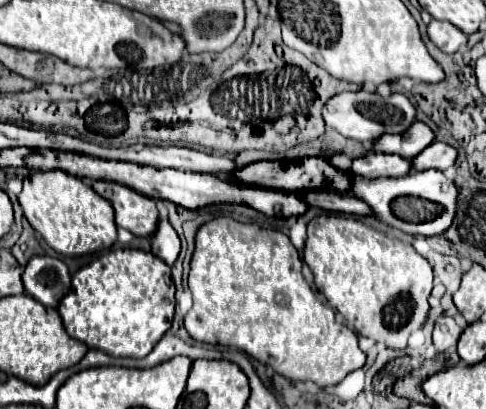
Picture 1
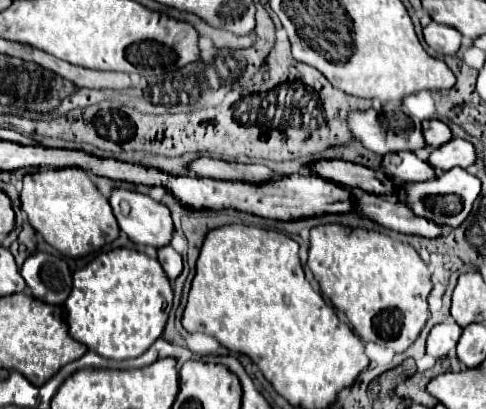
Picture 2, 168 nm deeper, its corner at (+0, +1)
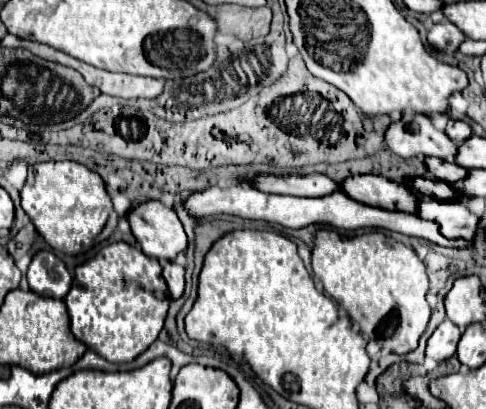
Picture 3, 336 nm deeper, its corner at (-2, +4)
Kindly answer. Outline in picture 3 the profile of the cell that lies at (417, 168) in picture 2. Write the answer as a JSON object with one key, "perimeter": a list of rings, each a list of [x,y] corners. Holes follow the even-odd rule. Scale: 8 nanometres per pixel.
{"perimeter":[[[429,157],[423,161],[425,167],[427,167],[427,173],[439,181],[445,181],[449,185],[457,185],[465,175],[467,171],[455,163],[449,163],[449,161],[443,161],[443,159],[435,159],[435,157]]]}

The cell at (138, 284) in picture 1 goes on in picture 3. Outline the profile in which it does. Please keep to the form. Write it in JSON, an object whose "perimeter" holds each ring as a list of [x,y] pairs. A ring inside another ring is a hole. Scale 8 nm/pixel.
{"perimeter":[[[109,243],[95,257],[75,267],[73,285],[65,297],[65,303],[71,319],[71,333],[89,349],[95,349],[99,355],[103,355],[107,361],[125,363],[135,359],[157,339],[165,325],[171,295],[157,259],[147,257],[139,247],[127,243]]]}

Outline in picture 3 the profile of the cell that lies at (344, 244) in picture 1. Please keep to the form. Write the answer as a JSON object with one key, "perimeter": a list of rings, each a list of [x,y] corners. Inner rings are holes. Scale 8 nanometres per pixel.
{"perimeter":[[[319,229],[313,245],[313,273],[323,283],[323,289],[349,313],[351,321],[359,325],[359,331],[363,335],[379,341],[383,347],[397,355],[409,353],[417,347],[417,341],[429,323],[431,309],[429,303],[425,301],[425,295],[429,291],[427,271],[423,261],[411,247],[393,241],[383,231],[341,237],[333,229]]]}

